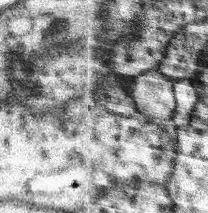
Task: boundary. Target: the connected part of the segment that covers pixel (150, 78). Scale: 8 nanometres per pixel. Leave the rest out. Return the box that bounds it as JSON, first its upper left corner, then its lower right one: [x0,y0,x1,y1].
[131,70,178,120]

